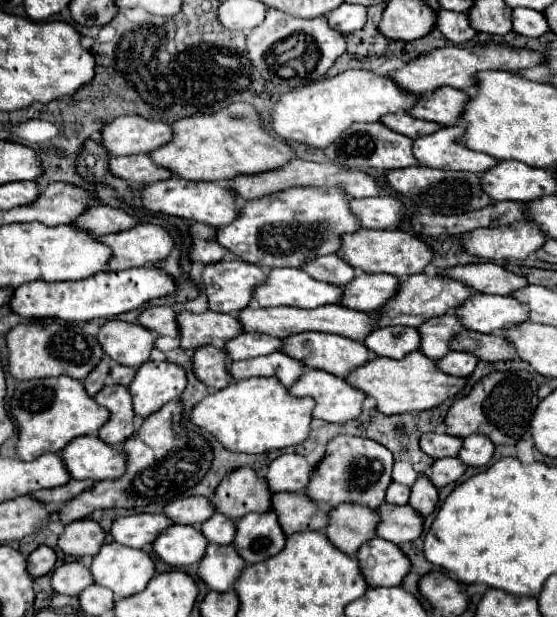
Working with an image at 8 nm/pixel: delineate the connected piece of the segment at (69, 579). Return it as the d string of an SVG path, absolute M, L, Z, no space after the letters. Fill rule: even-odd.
M79 561L63 563L59 569L55 569L53 579L51 579L53 589L63 595L79 595L91 583L93 583L93 575L89 567L85 567Z

